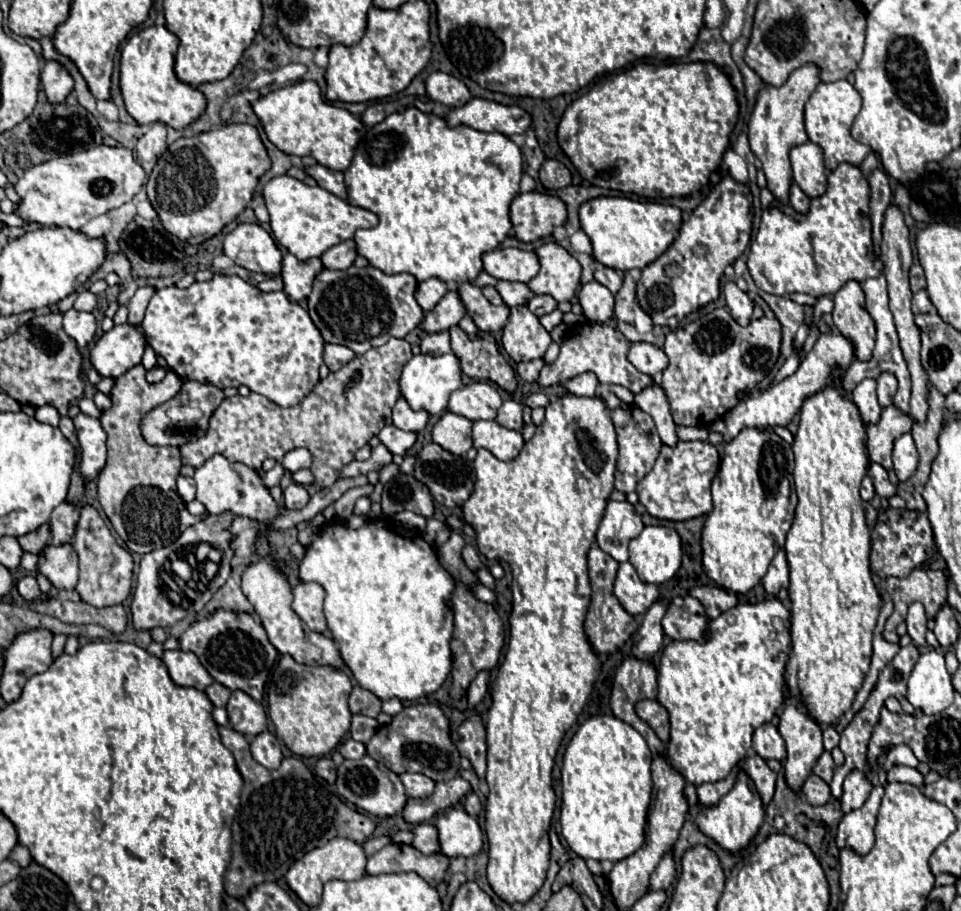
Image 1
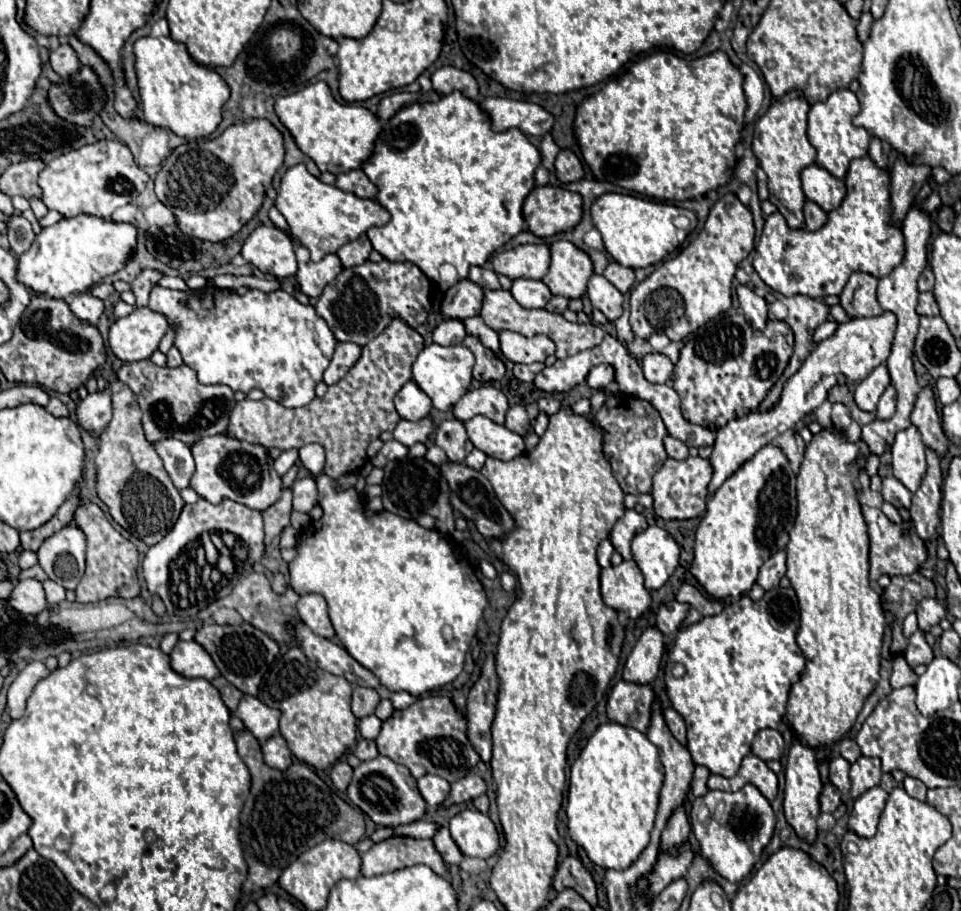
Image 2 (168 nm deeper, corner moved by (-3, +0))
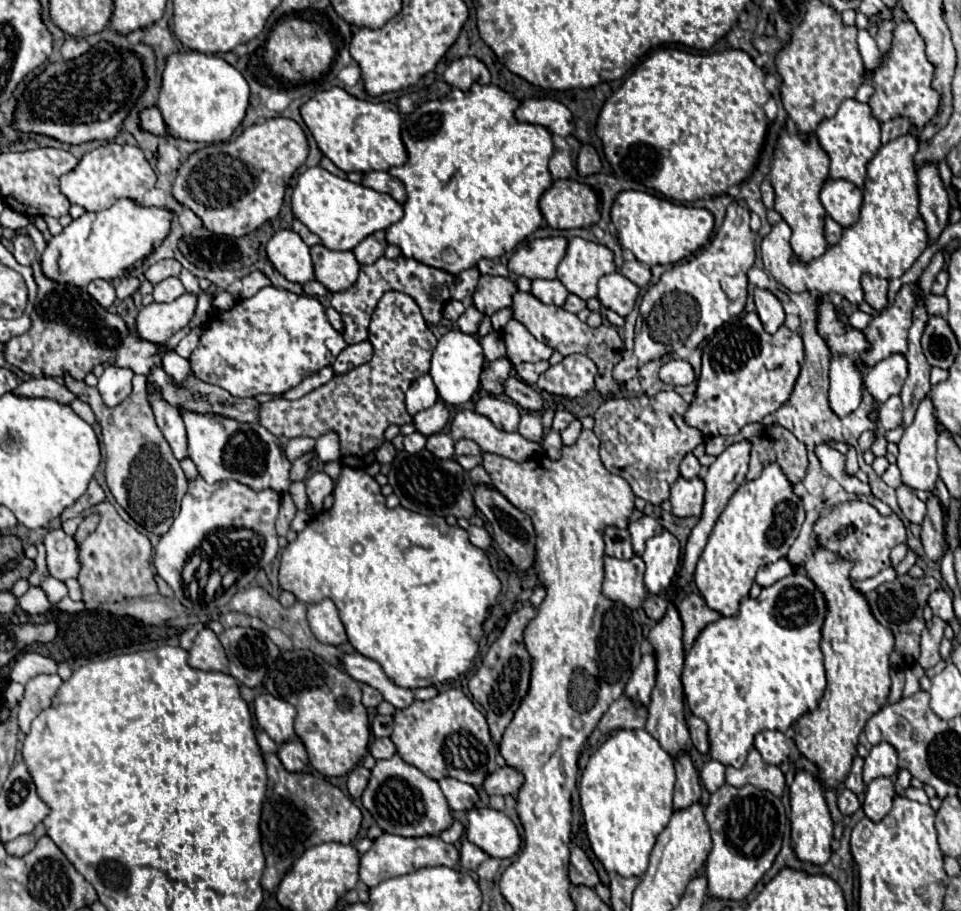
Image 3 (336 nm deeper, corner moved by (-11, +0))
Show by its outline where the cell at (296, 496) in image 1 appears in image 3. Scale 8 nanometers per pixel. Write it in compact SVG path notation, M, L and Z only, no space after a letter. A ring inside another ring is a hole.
M313 472L305 480L305 486L307 486L307 498L311 502L313 512L321 512L323 500L333 492L333 480L325 472Z

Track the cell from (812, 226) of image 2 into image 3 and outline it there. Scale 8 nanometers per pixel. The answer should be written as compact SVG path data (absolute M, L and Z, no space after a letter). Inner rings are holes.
M827 216L825 218L825 238L827 238L827 242L835 244L835 240L839 240L839 236L841 236L841 226L831 216Z

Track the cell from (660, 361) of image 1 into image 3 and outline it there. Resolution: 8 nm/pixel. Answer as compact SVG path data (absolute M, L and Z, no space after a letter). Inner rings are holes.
M669 360L667 364L661 366L659 378L665 384L679 386L679 384L691 384L695 380L695 374L693 374L693 368L691 368L689 362L685 362L685 360Z

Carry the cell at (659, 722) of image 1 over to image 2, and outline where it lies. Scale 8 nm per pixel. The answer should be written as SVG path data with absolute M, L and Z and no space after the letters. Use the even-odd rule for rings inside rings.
M673 708L663 710L663 716L665 716L665 722L667 722L669 730L673 732L673 736L685 746L687 744L687 728L685 728L683 716L679 716L679 712L675 712Z

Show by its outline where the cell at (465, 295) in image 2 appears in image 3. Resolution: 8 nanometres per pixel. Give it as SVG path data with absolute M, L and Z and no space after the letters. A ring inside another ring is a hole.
M481 276L473 292L473 304L481 314L493 316L497 310L507 308L511 304L511 296L515 290L517 286L509 278Z

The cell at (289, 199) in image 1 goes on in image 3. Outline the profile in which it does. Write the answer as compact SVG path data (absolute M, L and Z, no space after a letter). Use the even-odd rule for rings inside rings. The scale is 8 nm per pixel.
M321 166L307 168L303 174L297 176L297 186L293 188L293 194L291 194L291 206L293 206L295 218L301 220L313 234L317 234L321 238L321 244L329 250L353 250L365 236L379 232L379 230L387 230L391 224L403 218L403 206L391 196L375 192L371 188L365 188L349 180L337 178L329 174L327 170L323 170Z

